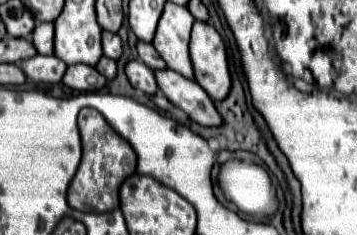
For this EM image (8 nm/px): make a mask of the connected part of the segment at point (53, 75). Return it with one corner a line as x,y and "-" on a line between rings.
36,55
30,57
26,61
20,63
20,69
24,71
24,75
30,81
36,83
58,83
64,77
66,71
66,63
54,55
44,57
44,55

